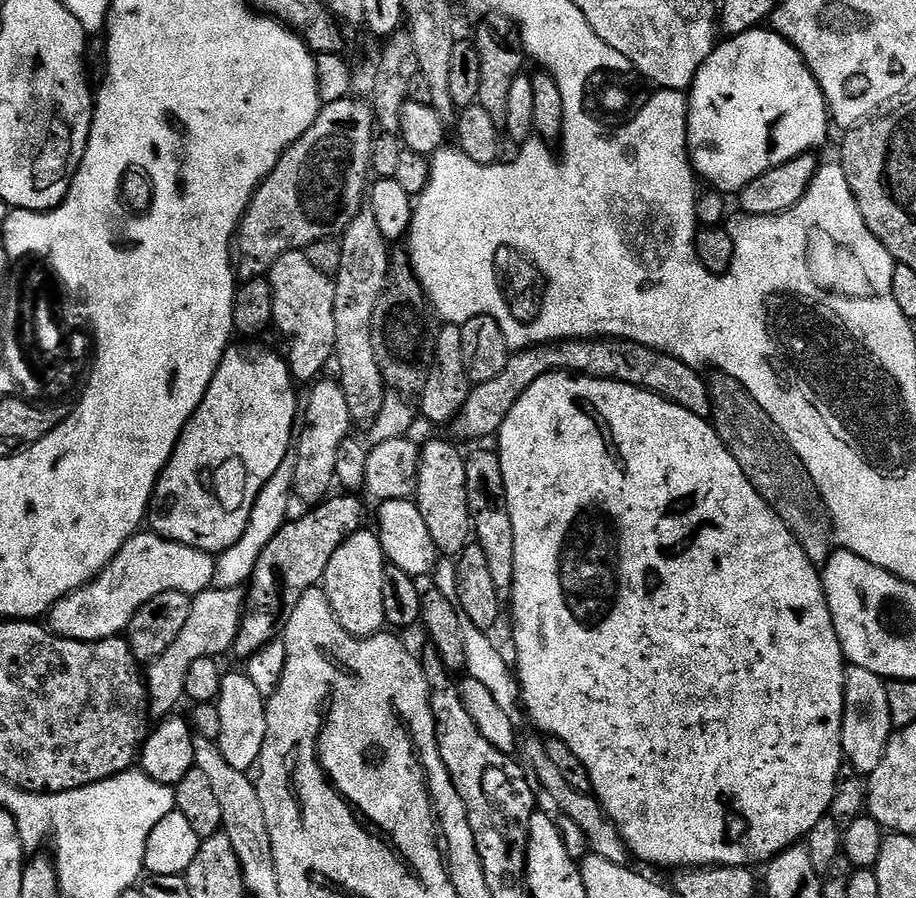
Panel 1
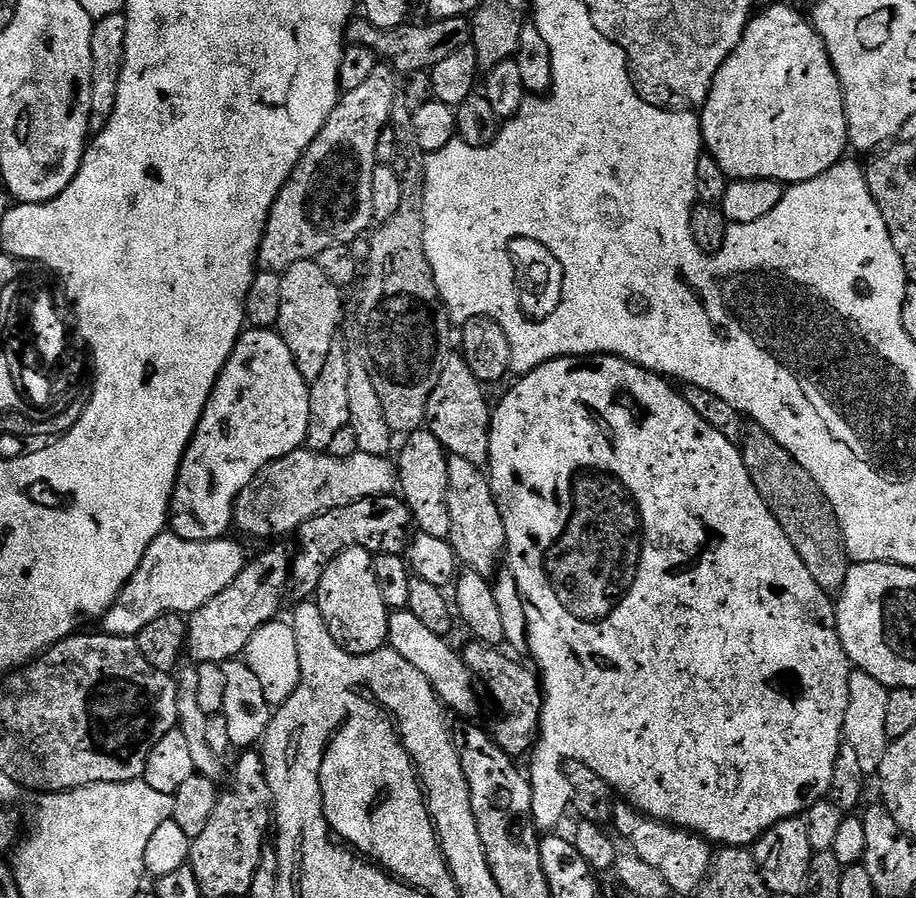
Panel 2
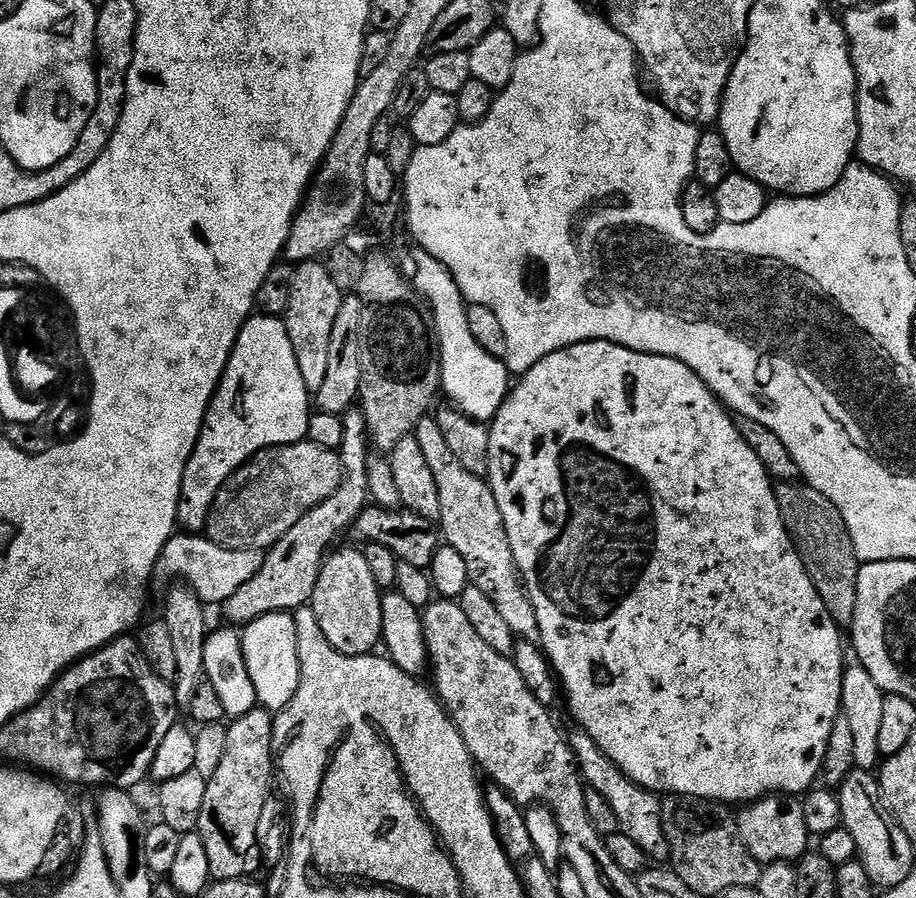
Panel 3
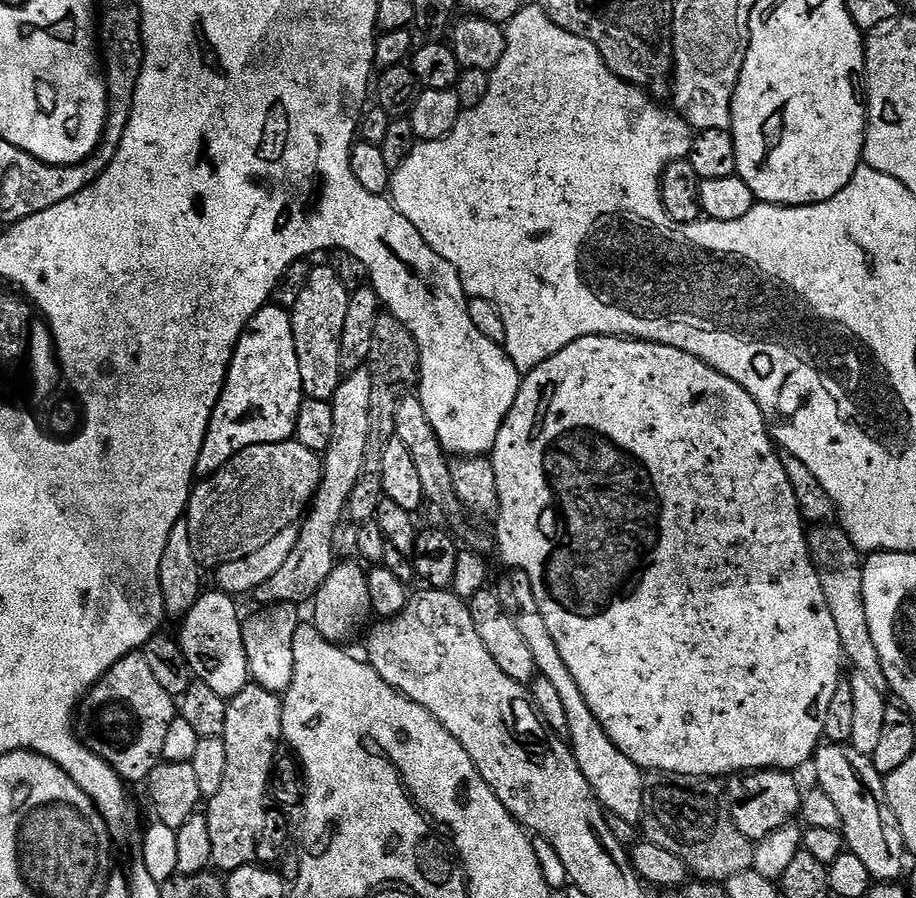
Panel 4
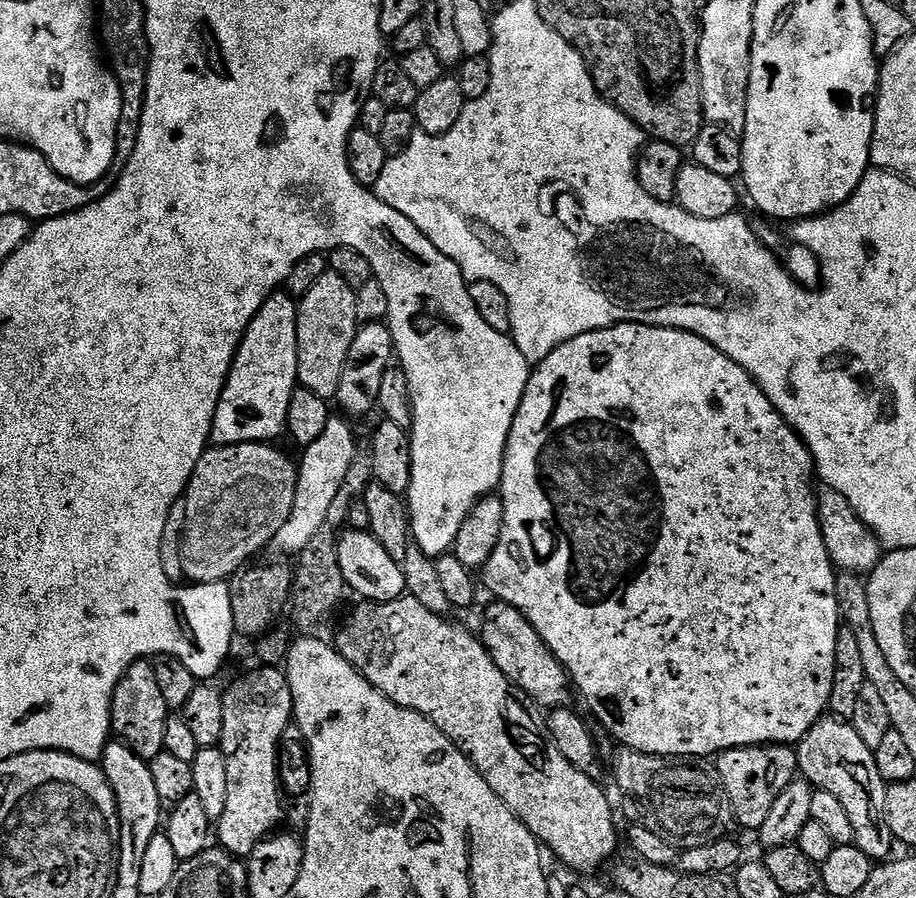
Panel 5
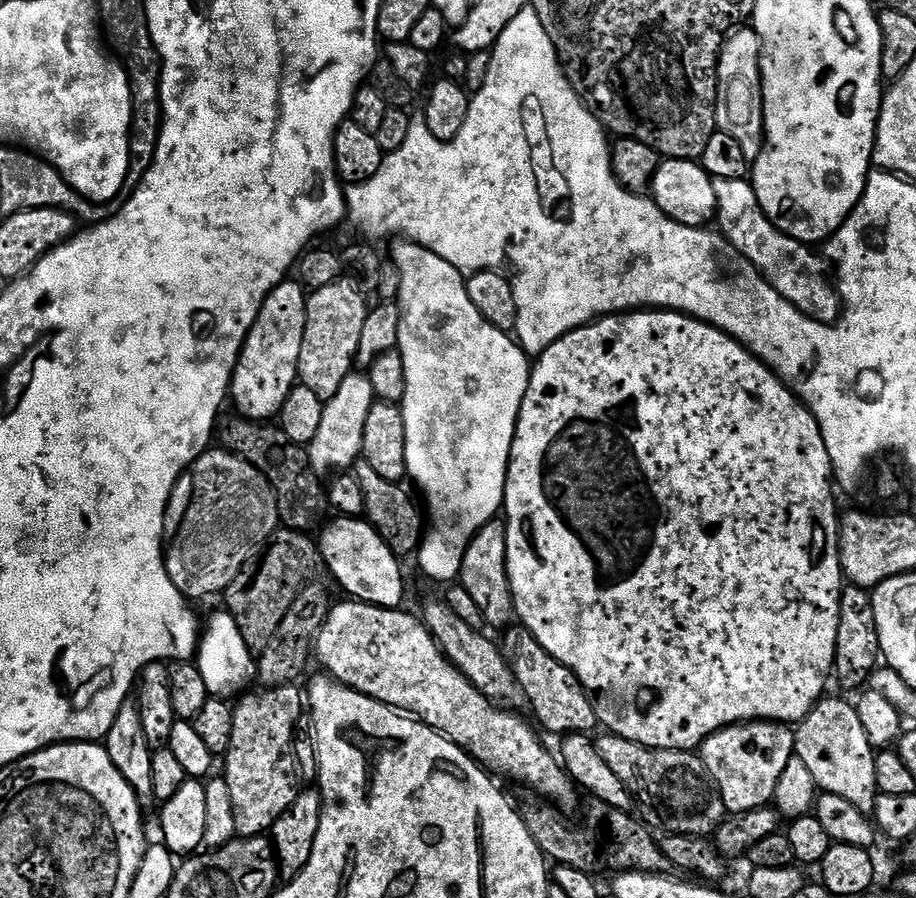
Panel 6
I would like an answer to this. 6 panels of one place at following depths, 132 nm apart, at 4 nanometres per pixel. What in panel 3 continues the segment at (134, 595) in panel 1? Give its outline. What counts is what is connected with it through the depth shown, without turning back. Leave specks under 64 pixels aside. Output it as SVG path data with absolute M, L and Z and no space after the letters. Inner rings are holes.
M176 534L166 542L158 568L168 576L177 576L180 579L177 581L192 588L205 605L220 606L262 570L264 557L265 553L258 550L226 550L210 542L204 534Z

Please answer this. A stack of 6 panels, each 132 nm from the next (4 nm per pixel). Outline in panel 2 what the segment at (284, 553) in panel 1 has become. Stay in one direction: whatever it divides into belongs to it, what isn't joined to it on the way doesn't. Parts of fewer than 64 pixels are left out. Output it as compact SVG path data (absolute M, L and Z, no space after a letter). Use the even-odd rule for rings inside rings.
M396 494L366 498L310 518L294 533L296 552L294 548L290 573L291 599L293 596L293 601L307 601L322 582L326 566L330 566L333 558L344 549L365 548L367 552L373 554L404 556L413 532L410 510L404 505L403 499Z

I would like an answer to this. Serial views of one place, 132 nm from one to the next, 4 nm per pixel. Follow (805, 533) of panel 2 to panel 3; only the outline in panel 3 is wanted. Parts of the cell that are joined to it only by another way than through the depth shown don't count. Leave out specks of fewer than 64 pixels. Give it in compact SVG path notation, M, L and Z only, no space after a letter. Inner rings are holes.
M807 482L777 483L776 497L788 539L804 559L806 574L810 574L810 582L814 582L822 602L826 602L830 618L841 626L852 625L854 610L858 606L858 574L862 562L856 557L850 530L846 530L846 522L842 522L838 506L834 506L830 498L814 490Z

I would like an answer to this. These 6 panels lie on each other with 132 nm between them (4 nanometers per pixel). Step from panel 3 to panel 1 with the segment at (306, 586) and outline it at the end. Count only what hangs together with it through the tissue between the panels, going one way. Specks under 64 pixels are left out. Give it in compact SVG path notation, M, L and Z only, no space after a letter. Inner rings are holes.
M215 586L206 592L199 592L192 597L190 619L182 626L182 634L174 638L174 642L146 668L146 683L148 686L148 703L153 717L167 718L177 711L180 700L185 699L186 674L190 665L198 662L198 658L214 656L223 657L223 652L233 651L236 635L244 617L244 602L246 592L243 587L220 589Z

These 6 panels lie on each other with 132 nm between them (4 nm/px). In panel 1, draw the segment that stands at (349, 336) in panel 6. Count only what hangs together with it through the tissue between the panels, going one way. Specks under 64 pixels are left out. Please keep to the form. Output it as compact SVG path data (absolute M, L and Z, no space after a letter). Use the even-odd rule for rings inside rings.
M303 250L287 252L274 262L267 274L267 282L274 294L275 331L280 331L288 339L286 359L293 381L312 382L333 359L336 350L334 338L334 290L333 277L319 272L306 258Z

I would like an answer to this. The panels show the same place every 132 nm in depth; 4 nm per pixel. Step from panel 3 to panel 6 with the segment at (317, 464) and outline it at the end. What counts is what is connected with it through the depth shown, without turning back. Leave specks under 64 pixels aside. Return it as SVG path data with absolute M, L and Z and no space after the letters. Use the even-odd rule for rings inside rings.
M220 446L209 447L196 458L190 469L194 482L194 494L190 498L190 510L182 518L182 526L171 537L166 548L164 565L170 574L170 582L189 601L195 602L203 596L219 597L234 582L247 560L281 527L278 502L270 482L250 462Z

